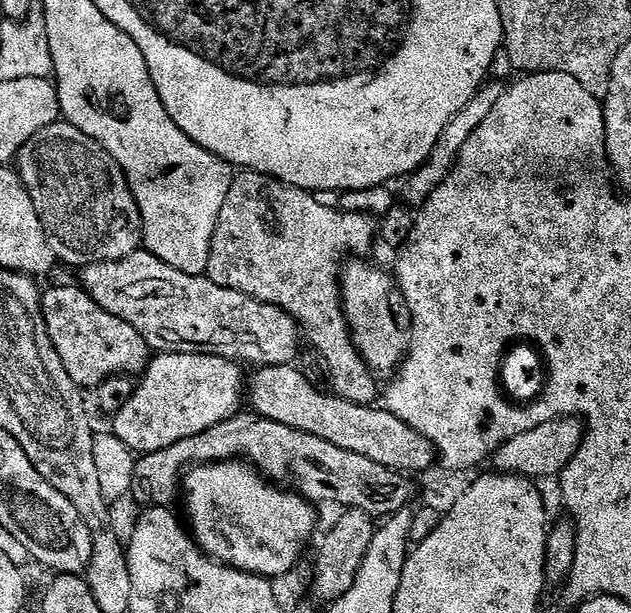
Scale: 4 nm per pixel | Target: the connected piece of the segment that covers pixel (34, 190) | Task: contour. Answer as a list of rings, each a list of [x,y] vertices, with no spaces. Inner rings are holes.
[[[65,119],[55,121],[28,139],[26,146],[17,155],[16,172],[28,195],[32,195],[36,215],[40,215],[40,223],[48,235],[52,251],[61,264],[63,261],[66,265],[85,267],[119,261],[143,248],[142,216],[124,171],[116,159],[112,159],[112,155],[108,155],[108,151],[96,143],[96,139],[84,135],[84,131],[72,127]]]

